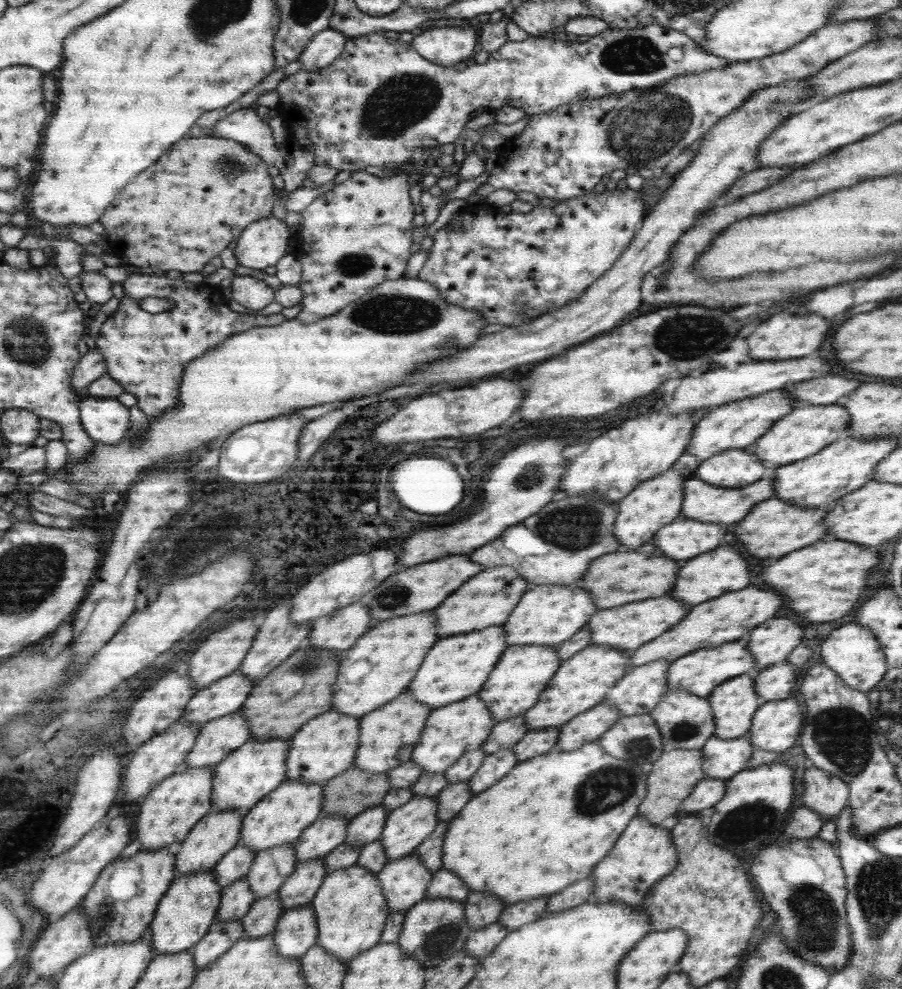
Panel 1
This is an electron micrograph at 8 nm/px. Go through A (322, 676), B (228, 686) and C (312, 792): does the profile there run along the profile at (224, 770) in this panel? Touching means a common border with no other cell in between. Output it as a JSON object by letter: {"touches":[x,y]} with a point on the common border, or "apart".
{"A":{"touches":[269,738]},"B":"apart","C":{"touches":[263,795]}}

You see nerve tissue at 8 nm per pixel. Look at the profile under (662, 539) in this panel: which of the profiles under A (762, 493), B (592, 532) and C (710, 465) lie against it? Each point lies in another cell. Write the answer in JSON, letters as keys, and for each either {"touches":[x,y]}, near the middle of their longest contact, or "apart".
{"A":{"touches":[701,521]},"B":"apart","C":"apart"}

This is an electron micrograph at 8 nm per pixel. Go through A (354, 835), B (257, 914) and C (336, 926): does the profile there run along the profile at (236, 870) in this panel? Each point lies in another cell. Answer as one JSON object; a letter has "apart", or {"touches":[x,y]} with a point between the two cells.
{"A":"apart","B":"apart","C":"apart"}

